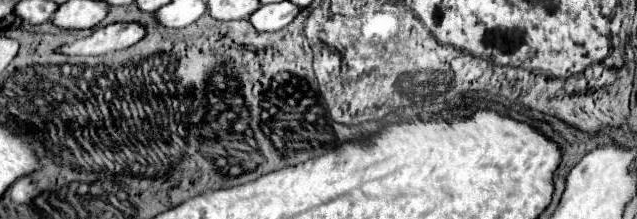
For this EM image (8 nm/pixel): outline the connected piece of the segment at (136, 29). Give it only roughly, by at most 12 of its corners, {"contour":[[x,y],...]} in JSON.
{"contour":[[114,22],[60,48],[68,56],[102,56],[140,42],[146,26]]}

